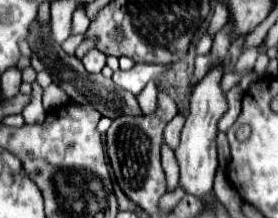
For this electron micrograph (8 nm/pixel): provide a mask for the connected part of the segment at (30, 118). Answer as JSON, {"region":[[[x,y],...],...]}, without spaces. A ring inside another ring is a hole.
{"region":[[[35,81],[33,83],[33,101],[23,109],[23,117],[25,117],[25,123],[41,123],[43,119],[45,119],[45,109],[43,109],[43,105],[41,105],[41,93],[43,93],[43,89],[39,87],[39,83]]]}

